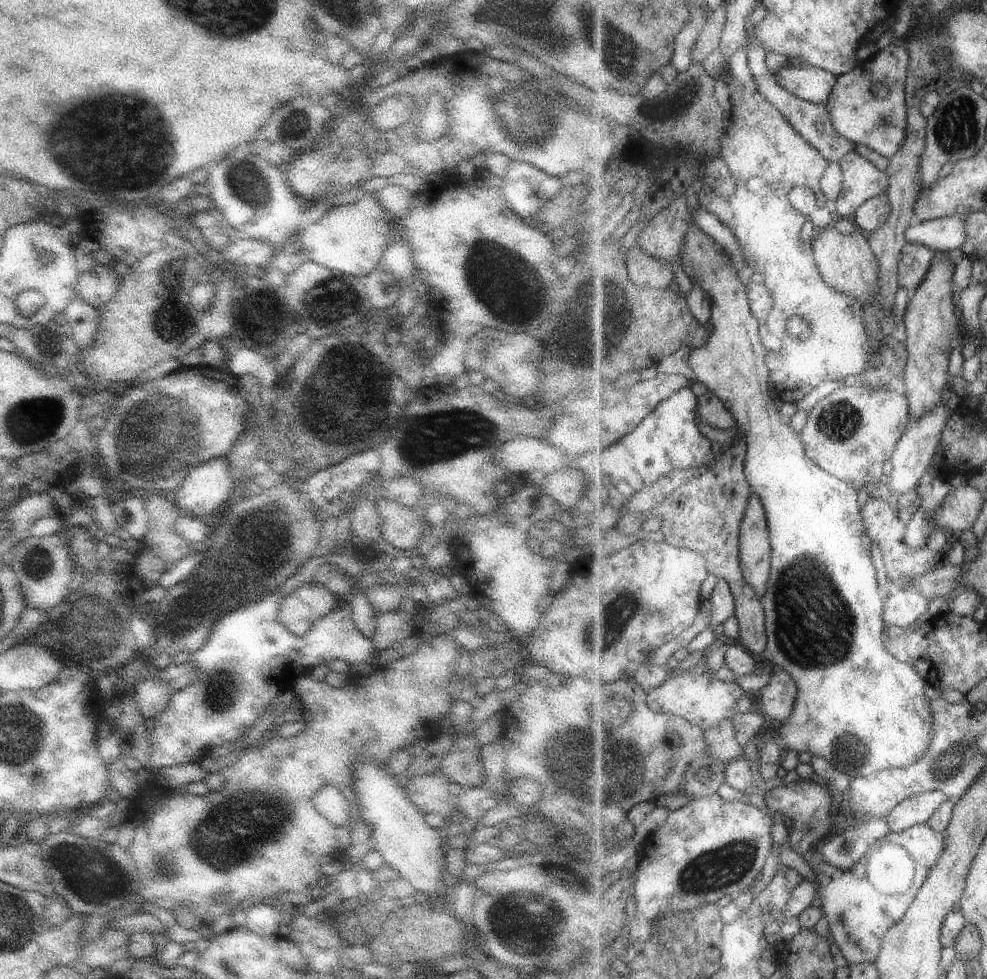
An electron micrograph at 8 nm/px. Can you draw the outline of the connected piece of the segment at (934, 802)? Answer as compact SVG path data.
M942 790L919 794L896 806L886 819L894 831L901 833L913 826L926 824L949 799Z

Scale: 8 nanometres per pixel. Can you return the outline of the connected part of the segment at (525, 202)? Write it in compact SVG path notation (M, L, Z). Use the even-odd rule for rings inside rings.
M512 161L503 180L503 190L510 208L526 223L562 188L560 178L548 176L530 162Z

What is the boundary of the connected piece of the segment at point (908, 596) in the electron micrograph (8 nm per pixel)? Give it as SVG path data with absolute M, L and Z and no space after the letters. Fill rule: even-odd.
M906 590L888 600L888 610L884 614L884 620L888 622L888 626L896 624L908 628L917 620L920 621L920 618L926 614L928 606L930 606L928 596L916 590Z

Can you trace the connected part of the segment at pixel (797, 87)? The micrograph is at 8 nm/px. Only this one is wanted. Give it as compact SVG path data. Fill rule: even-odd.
M784 65L777 73L782 87L801 99L827 104L835 92L839 78L828 70L807 65Z

